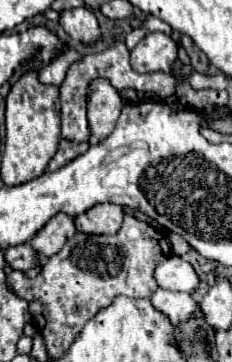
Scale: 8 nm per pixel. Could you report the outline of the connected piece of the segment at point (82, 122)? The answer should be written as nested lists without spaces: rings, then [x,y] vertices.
[[[116,43],[114,47],[91,55],[84,55],[80,63],[72,63],[64,83],[58,87],[60,91],[60,103],[62,103],[62,137],[70,141],[88,141],[90,139],[90,127],[86,119],[86,87],[92,79],[106,78],[111,85],[117,90],[134,89],[134,91],[148,91],[158,95],[160,99],[168,99],[174,95],[176,79],[174,75],[168,73],[150,73],[150,75],[140,75],[130,67],[130,53],[124,43]]]

